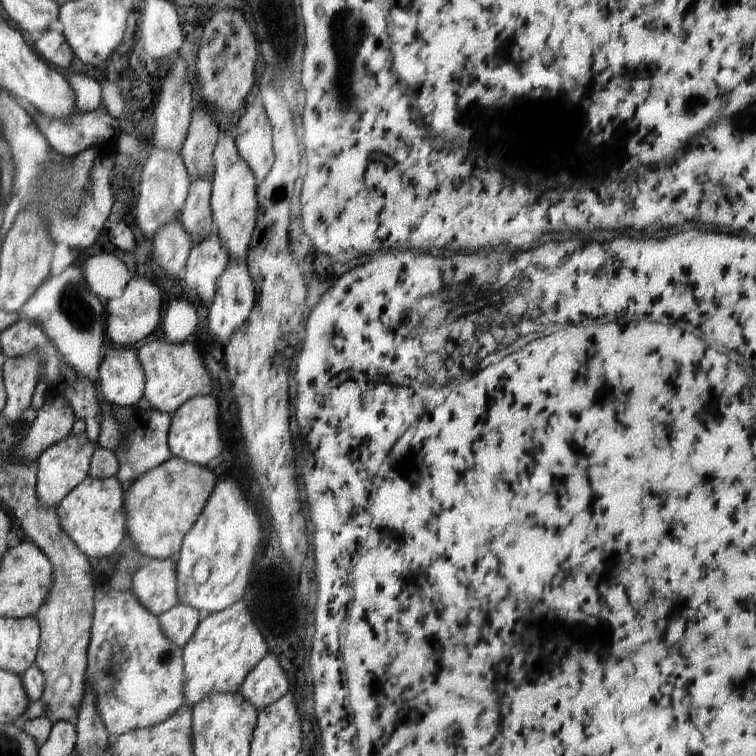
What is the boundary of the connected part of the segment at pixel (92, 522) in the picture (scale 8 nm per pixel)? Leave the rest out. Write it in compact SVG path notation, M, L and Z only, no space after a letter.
M87 477L74 488L56 507L56 514L63 532L86 555L110 556L122 548L126 537L124 495L117 477L96 479Z

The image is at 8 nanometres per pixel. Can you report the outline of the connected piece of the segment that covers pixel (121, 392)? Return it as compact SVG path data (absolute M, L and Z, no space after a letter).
M131 347L106 350L98 368L98 392L118 408L133 406L143 397L144 370Z

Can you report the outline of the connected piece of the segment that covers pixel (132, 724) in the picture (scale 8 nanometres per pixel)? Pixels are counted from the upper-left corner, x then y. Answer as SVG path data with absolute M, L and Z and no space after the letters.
M110 587L105 593L101 600L95 602L85 676L86 682L90 682L96 692L96 712L113 739L132 730L152 728L165 722L186 700L182 649L164 636L157 617L138 602L132 591Z

